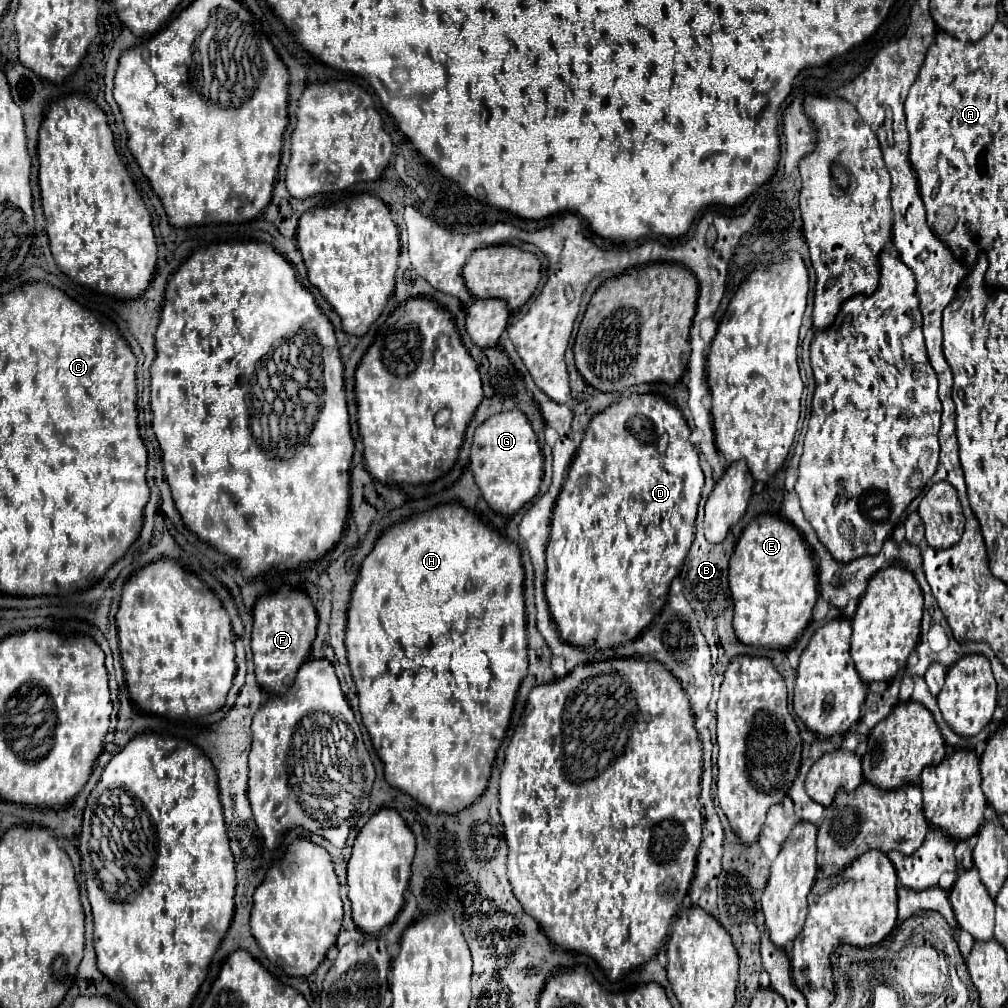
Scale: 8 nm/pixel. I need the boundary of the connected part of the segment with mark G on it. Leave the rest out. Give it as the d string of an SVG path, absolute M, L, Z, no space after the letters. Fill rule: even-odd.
M513 410L487 418L487 422L483 422L475 430L469 468L475 476L475 482L483 498L495 512L511 516L521 506L531 502L541 486L543 456L527 416L521 414L519 410Z

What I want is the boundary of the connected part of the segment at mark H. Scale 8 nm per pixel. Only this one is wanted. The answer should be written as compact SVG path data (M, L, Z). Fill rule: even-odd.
M441 504L433 510L393 524L377 538L371 554L363 560L363 570L359 570L359 582L351 594L351 606L347 610L345 634L347 660L359 696L359 712L371 736L373 748L385 764L387 782L397 790L413 796L431 812L455 814L475 802L483 794L483 788L487 788L497 748L509 728L517 688L527 674L527 614L523 600L523 580L525 572L519 546L503 538L495 528L489 528L475 512L461 504Z

